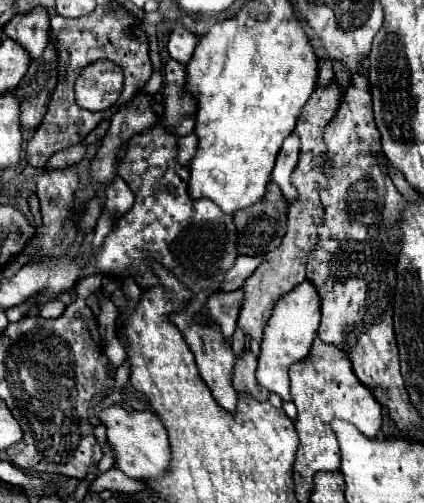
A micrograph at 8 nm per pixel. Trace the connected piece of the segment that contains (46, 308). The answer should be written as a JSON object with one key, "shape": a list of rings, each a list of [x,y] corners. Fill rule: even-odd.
{"shape":[[[48,301],[48,303],[40,305],[38,309],[40,309],[40,315],[42,315],[44,319],[58,319],[58,317],[64,313],[66,305],[64,305],[62,301]]]}

